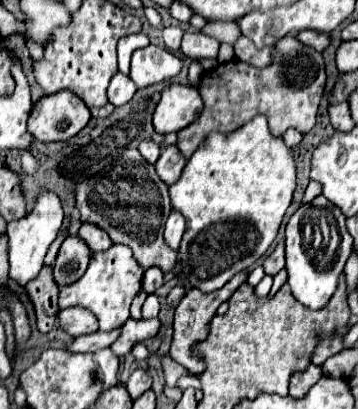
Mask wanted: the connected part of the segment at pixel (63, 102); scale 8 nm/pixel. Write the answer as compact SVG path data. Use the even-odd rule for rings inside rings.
M65 89L55 95L45 95L33 105L27 129L35 139L43 143L67 141L75 137L89 123L89 119L91 113L85 107L85 103ZM65 123L65 129L59 127Z

